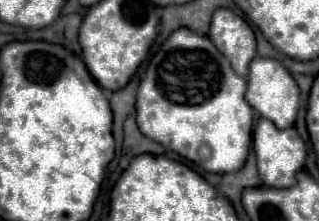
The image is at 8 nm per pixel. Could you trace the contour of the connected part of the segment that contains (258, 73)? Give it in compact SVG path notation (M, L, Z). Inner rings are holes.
M255 57L251 61L251 71L247 77L247 101L249 105L265 119L273 121L279 129L287 129L295 123L297 109L299 109L299 87L291 73L275 59Z

